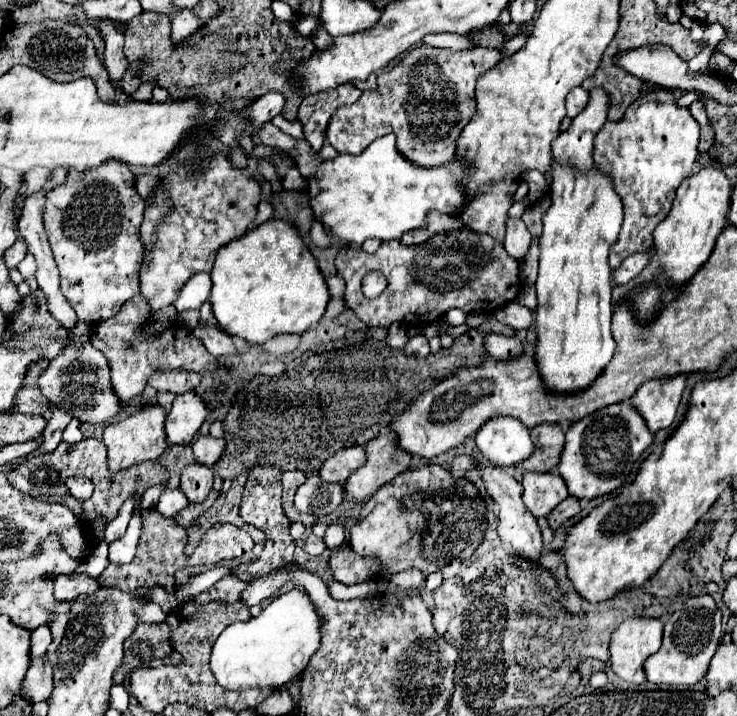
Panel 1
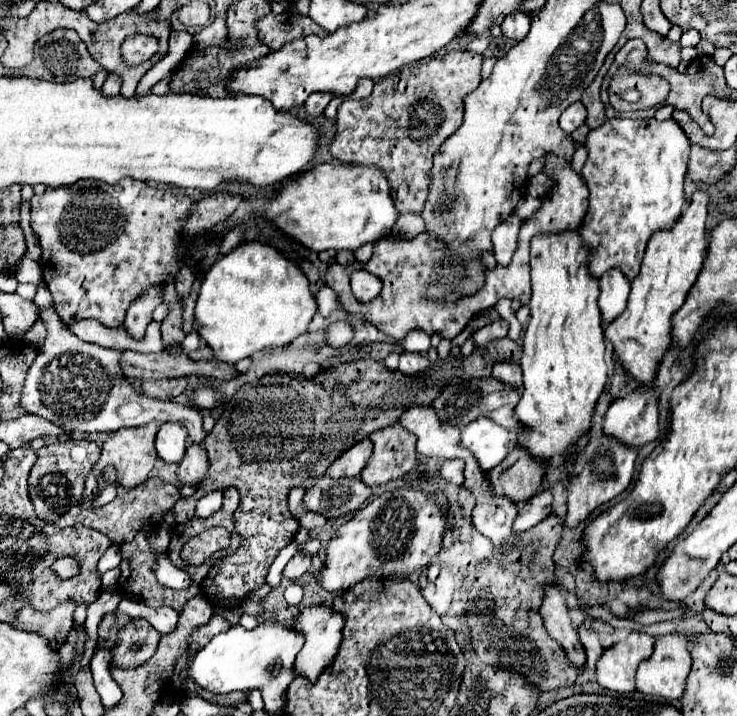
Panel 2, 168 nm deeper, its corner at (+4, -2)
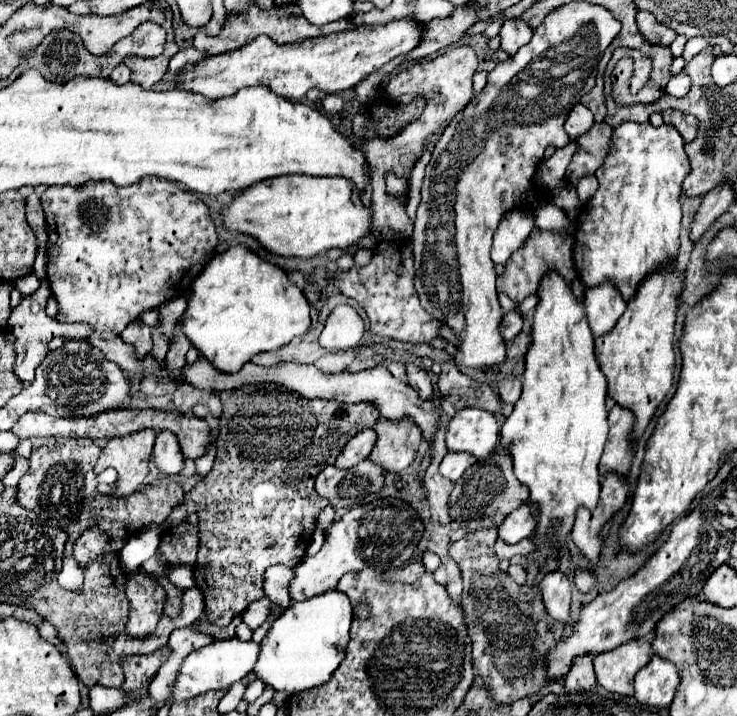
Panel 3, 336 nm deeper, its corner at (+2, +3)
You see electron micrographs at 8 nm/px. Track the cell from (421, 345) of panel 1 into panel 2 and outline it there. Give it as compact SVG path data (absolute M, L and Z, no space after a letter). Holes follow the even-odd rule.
M412 352L400 354L400 368L398 370L406 376L418 376L428 366L430 366L430 362L424 356L418 356L418 354L412 354Z

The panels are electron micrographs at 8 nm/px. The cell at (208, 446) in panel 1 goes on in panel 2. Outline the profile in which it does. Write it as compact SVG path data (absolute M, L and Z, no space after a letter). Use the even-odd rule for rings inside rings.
M54 308L42 312L48 336L44 346L28 370L28 378L22 388L20 404L28 414L38 414L68 432L116 432L124 426L142 426L152 420L166 424L182 424L190 440L196 444L204 442L202 414L194 408L180 406L174 402L162 402L136 394L134 386L120 374L120 352L102 348L98 344L82 342L68 332L66 324L60 322Z

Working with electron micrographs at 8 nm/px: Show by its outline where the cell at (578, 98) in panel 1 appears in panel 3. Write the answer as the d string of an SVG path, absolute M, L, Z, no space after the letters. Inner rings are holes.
M574 105L574 109L570 111L570 115L568 115L568 119L566 119L566 123L564 123L564 129L566 129L566 133L572 137L572 139L576 139L576 137L580 137L582 133L586 133L590 127L592 127L592 123L594 123L594 117L592 117L592 111L586 107L586 105Z

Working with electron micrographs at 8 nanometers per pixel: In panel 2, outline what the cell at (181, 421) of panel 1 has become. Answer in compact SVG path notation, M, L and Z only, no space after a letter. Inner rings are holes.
M162 424L156 436L156 454L166 464L178 464L186 450L186 430L176 424Z

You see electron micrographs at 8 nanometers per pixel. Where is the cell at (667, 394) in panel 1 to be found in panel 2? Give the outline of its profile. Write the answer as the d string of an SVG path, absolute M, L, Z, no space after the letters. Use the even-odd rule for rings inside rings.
M634 390L618 398L608 408L602 432L630 448L640 448L658 436L658 398L656 390Z

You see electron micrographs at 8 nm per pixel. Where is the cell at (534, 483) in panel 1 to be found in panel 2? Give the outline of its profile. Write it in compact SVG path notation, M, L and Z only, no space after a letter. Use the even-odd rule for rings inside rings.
M542 490L542 494L536 494L530 502L526 502L526 506L522 506L518 510L518 516L516 516L512 528L516 534L526 532L528 528L536 526L550 514L552 514L552 492Z

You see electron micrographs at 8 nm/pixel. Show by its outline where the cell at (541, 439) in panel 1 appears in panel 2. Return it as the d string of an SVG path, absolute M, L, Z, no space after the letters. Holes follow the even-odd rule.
M514 448L504 462L486 472L492 492L514 504L528 502L542 488L544 464L532 460L522 448Z

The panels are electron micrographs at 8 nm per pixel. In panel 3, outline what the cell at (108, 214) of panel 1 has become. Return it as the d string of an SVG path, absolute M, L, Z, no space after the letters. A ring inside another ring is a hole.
M161 179L159 181L159 191L140 191L136 185L134 187L116 187L110 181L96 181L96 183L88 183L88 185L64 185L64 187L52 187L46 189L46 193L42 195L42 209L46 215L46 223L48 223L48 267L46 267L46 279L50 283L52 295L58 299L58 307L60 313L56 315L58 321L62 323L88 323L90 327L94 327L96 331L112 331L112 333L122 333L124 327L128 323L132 323L134 319L140 317L142 311L152 309L152 307L160 307L162 303L176 299L178 295L184 295L194 277L200 275L200 271L204 269L204 265L210 261L210 257L214 255L216 243L218 243L218 235L216 235L216 225L210 219L208 207L204 205L204 201L200 201L192 191L186 191L184 187L178 189L175 182Z

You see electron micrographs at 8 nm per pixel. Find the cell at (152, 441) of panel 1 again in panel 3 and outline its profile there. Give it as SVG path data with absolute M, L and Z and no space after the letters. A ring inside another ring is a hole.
M142 429L124 437L112 437L102 449L94 473L114 467L118 471L118 481L106 491L110 495L130 495L136 491L148 475L148 466L154 449L156 433L152 429Z

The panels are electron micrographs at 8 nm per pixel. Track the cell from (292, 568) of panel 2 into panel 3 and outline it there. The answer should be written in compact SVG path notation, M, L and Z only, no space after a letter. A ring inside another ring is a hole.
M274 565L266 571L266 581L264 581L264 591L272 603L278 603L282 611L290 605L288 597L288 581L292 579L294 569L288 569L284 565Z

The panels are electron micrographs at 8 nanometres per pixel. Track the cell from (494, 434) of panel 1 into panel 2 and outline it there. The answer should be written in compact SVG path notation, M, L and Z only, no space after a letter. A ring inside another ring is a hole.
M478 418L462 428L460 442L472 452L482 470L492 470L508 454L508 444L516 442L516 432L494 424L490 418Z

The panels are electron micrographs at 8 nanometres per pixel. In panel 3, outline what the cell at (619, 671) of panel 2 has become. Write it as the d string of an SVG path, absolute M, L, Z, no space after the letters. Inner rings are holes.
M628 641L628 645L618 645L612 653L602 653L594 657L596 681L610 693L634 695L634 675L640 671L652 655L650 641Z

